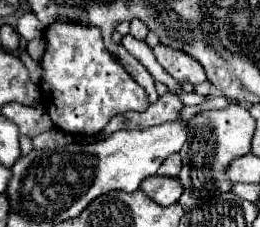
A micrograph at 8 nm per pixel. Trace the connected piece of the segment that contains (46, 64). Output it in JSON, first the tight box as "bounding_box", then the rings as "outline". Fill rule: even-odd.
{"bounding_box":[42,23,148,137],"outline":[[[54,23],[46,29],[46,53],[42,57],[42,103],[58,129],[92,137],[106,123],[126,111],[146,111],[148,99],[144,89],[128,75],[128,71],[116,63],[102,43],[102,35],[96,27],[78,23]]]}

